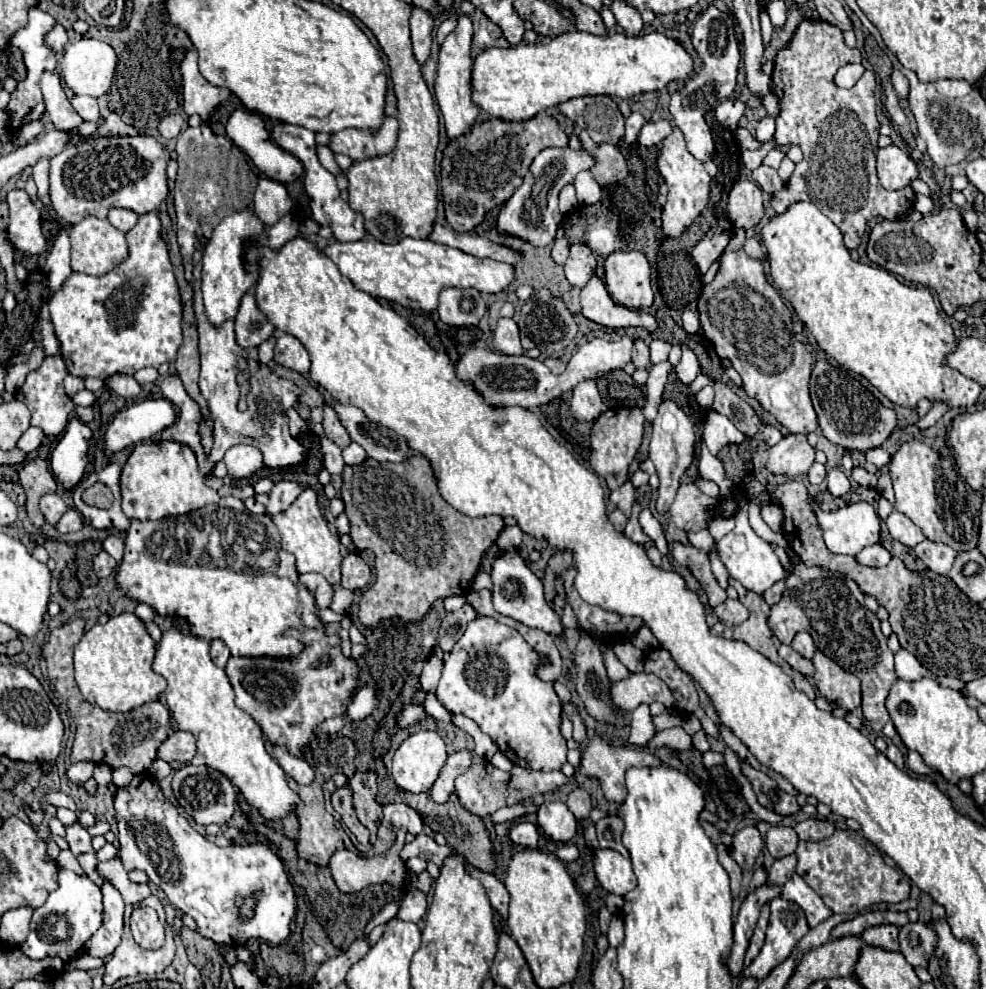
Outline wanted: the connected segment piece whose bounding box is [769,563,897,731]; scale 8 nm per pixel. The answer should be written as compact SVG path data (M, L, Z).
M797 563L791 577L787 579L781 601L771 607L769 627L785 645L791 643L797 631L807 631L815 639L819 651L839 663L845 671L859 677L863 715L871 723L873 731L883 729L883 725L889 721L889 713L885 709L885 695L897 679L893 667L893 653L887 647L887 637L881 633L881 621L873 611L863 605L863 593L853 579L841 573L831 573L821 567L805 567L803 563Z

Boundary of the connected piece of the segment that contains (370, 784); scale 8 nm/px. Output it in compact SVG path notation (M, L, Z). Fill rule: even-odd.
M363 771L355 773L347 785L351 787L352 801L357 818L370 831L370 843L373 844L377 839L377 827L375 822L384 823L382 805L377 803L377 775L375 771ZM367 783L367 787L363 785Z

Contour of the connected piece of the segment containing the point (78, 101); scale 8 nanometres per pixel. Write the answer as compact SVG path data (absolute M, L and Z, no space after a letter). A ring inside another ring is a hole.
M75 95L75 97L71 99L71 105L75 107L75 111L77 111L85 121L95 121L95 119L99 119L99 107L97 107L97 99L95 99L95 97Z

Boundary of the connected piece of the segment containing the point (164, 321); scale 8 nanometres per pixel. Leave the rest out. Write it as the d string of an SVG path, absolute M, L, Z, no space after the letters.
M151 211L139 215L137 225L127 231L129 255L123 263L113 267L101 277L71 273L63 287L49 301L49 319L55 329L55 337L61 345L61 355L65 359L67 371L75 377L99 377L107 379L115 373L135 375L143 367L159 367L161 363L171 363L177 357L179 345L183 343L181 329L181 301L179 287L173 275L167 243L161 237L159 213Z

